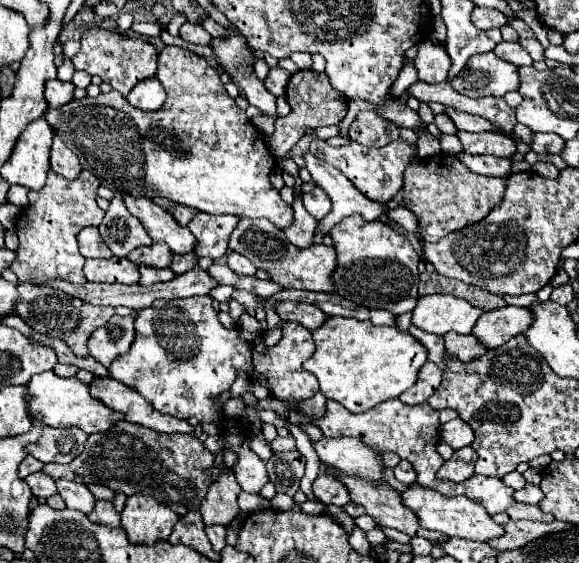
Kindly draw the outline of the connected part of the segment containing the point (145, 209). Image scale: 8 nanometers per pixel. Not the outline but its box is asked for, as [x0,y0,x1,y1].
[123,197,195,255]

